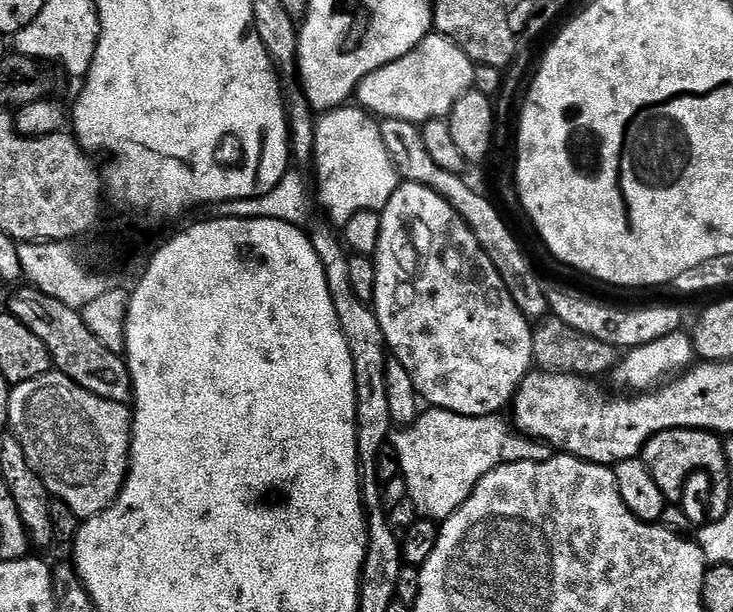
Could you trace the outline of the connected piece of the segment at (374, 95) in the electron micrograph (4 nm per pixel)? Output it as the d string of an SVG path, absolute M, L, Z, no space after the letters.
M430 34L421 44L414 46L410 54L374 70L374 74L366 74L356 88L354 100L365 112L376 118L385 120L405 120L411 124L422 126L427 120L438 120L447 117L458 98L466 94L473 87L472 79L475 78L477 69L472 59L458 47L453 40L439 34Z

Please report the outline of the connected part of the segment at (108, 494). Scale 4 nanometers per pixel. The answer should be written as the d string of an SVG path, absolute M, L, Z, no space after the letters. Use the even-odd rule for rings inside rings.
M50 370L46 374L42 374L38 378L30 378L30 382L22 382L15 385L8 393L8 423L7 427L12 428L11 435L22 447L26 454L26 462L30 466L30 470L41 484L44 486L45 493L49 497L61 500L74 515L79 518L87 518L98 514L104 508L115 500L117 493L120 492L121 485L124 484L124 475L128 472L128 465L130 463L130 412L123 403L115 400L107 400L98 394L90 394L90 390L82 390L82 386L75 384L70 378L66 378L66 374Z

